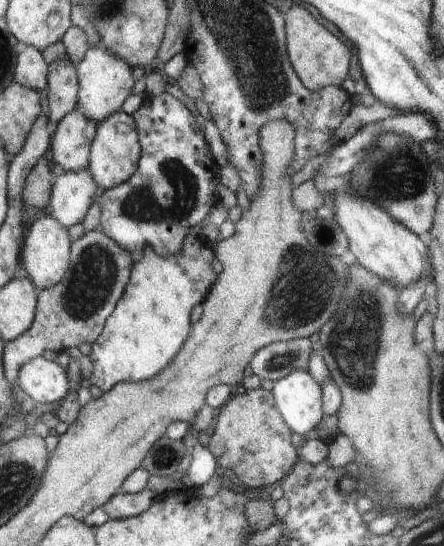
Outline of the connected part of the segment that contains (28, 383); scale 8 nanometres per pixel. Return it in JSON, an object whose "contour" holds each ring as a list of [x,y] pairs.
{"contour":[[[41,355],[22,365],[22,369],[18,373],[17,383],[36,403],[57,403],[57,401],[65,399],[67,391],[70,391],[70,381],[67,381],[67,376],[68,373],[63,371],[61,364],[57,363],[55,358],[47,360]]]}

